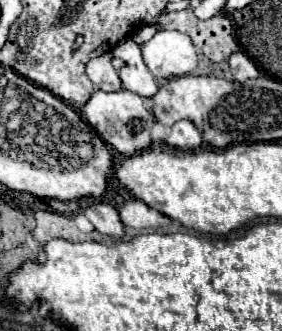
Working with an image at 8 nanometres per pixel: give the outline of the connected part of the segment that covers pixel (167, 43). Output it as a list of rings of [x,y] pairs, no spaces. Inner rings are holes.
[[[158,31],[142,45],[142,57],[150,73],[158,79],[188,75],[196,69],[196,49],[180,31]]]

